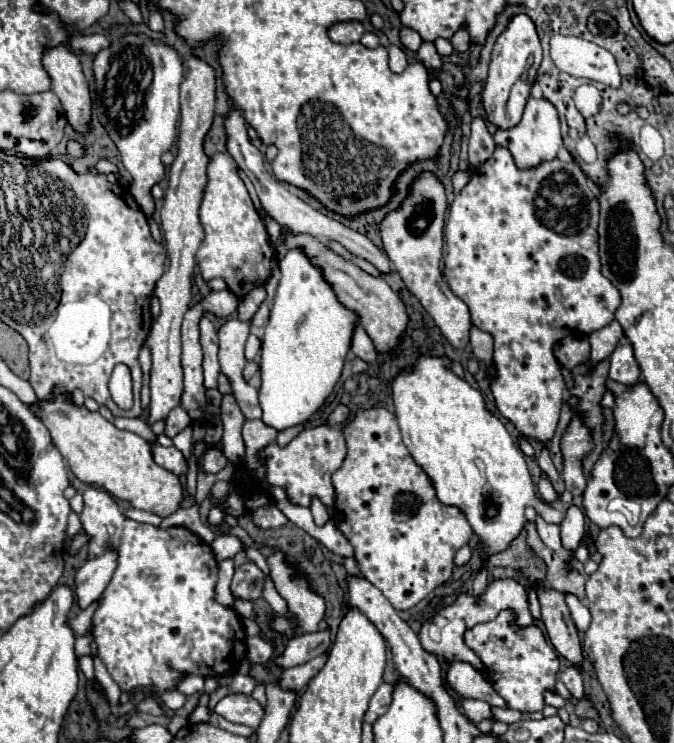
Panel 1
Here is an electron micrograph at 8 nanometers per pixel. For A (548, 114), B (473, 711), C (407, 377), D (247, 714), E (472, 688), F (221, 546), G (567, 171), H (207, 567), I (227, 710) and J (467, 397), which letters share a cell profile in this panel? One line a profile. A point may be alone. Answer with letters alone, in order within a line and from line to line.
A
B
C J
D I
E
F
G
H

